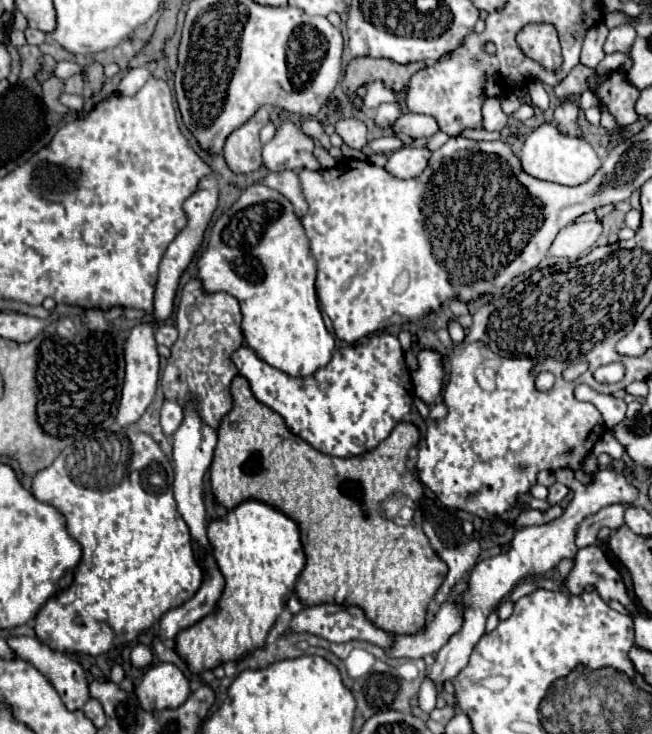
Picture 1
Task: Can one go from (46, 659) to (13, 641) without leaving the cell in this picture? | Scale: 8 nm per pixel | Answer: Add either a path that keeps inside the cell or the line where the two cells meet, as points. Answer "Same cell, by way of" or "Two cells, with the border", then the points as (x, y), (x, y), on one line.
Same cell, by way of (30, 650)

